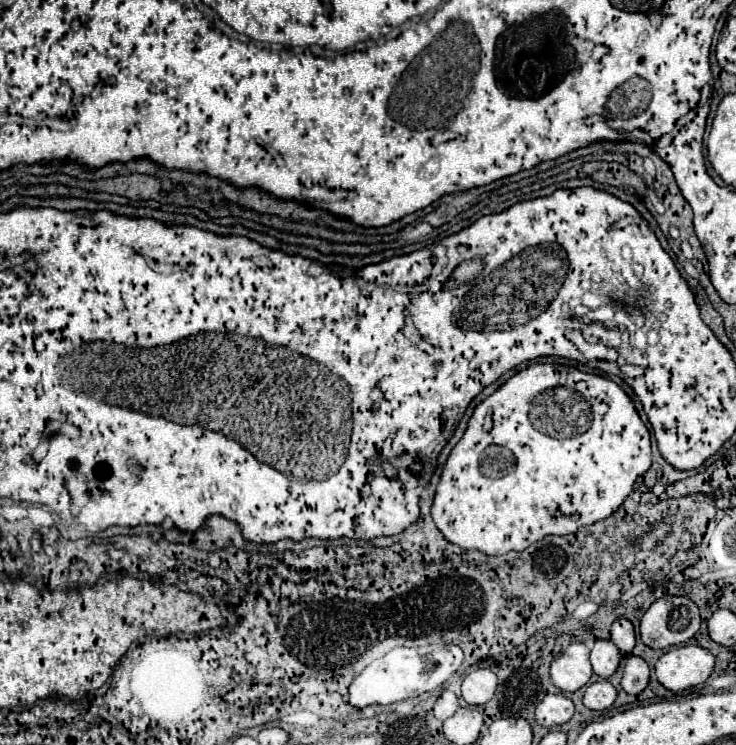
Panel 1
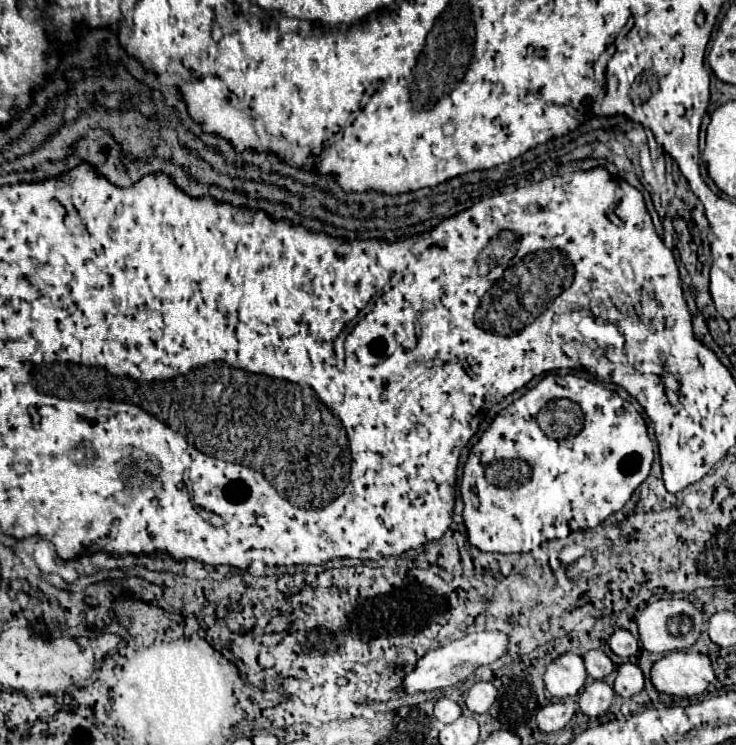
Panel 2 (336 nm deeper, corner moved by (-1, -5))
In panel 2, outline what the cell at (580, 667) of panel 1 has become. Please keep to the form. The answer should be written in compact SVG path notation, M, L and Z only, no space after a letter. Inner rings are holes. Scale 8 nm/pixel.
M564 653L558 659L554 659L546 673L544 673L544 685L550 691L552 697L568 697L578 695L586 679L586 667L580 655Z

